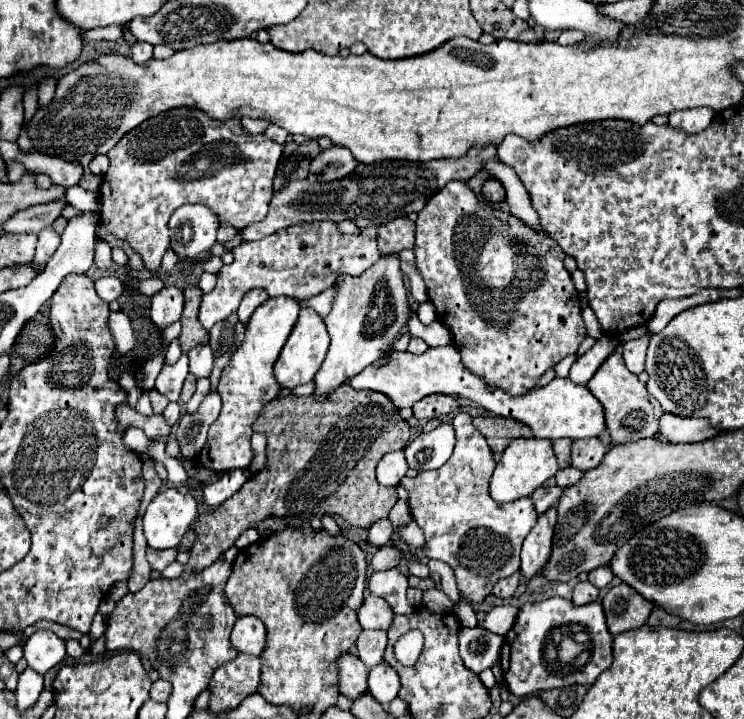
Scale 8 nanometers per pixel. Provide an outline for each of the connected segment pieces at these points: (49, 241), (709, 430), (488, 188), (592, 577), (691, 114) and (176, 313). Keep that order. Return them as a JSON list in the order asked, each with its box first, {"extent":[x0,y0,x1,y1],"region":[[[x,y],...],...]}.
[{"extent":[34,227,60,269],"region":[[[44,227],[38,233],[38,247],[36,247],[34,265],[42,269],[48,263],[48,257],[52,257],[52,253],[58,249],[58,245],[60,245],[60,235],[52,227]]]},{"extent":[660,413,720,443],"region":[[[664,413],[660,419],[660,431],[672,443],[700,443],[720,433],[720,429],[714,429],[706,419],[678,417],[678,415],[668,415],[668,413]]]},{"extent":[482,179,504,203],"region":[[[488,179],[482,187],[482,195],[490,203],[500,203],[500,201],[504,201],[504,187],[500,183],[496,183],[496,179]]]},{"extent":[588,567,614,589],"region":[[[596,567],[596,569],[592,569],[592,571],[588,573],[588,581],[590,581],[594,587],[598,587],[598,589],[606,587],[612,579],[614,579],[614,575],[612,575],[610,567]]]},{"extent":[670,107,716,133],"region":[[[710,107],[676,111],[676,113],[670,113],[670,125],[680,127],[686,133],[700,133],[702,129],[706,129],[712,123],[714,115],[716,115],[716,111],[710,109]]]},{"extent":[150,287,184,329],"region":[[[164,287],[160,293],[156,293],[152,297],[150,317],[160,329],[164,329],[164,327],[168,327],[180,319],[182,309],[184,309],[182,291],[176,287]]]}]

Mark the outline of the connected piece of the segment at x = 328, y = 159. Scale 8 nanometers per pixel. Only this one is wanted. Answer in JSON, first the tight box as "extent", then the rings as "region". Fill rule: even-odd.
{"extent":[310,145,358,181],"region":[[[332,145],[330,149],[322,151],[310,165],[310,181],[336,181],[340,177],[346,177],[356,169],[358,161],[352,157],[348,149],[342,149],[338,145]]]}

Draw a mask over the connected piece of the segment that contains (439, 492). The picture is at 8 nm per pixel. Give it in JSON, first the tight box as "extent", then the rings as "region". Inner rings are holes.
{"extent":[400,413,538,603],"region":[[[458,413],[452,421],[454,431],[456,431],[456,449],[452,457],[442,465],[440,469],[432,473],[418,473],[414,479],[404,477],[400,485],[410,493],[408,505],[414,521],[422,527],[424,537],[426,537],[426,555],[430,559],[440,559],[446,561],[454,575],[458,589],[462,597],[468,603],[480,603],[484,597],[492,591],[494,583],[502,577],[510,577],[520,569],[520,547],[526,535],[532,531],[536,525],[538,513],[532,505],[530,497],[522,497],[520,501],[514,503],[496,503],[490,493],[488,493],[488,481],[492,477],[492,471],[496,467],[492,451],[484,439],[484,435],[472,425],[472,417],[468,413]]]}

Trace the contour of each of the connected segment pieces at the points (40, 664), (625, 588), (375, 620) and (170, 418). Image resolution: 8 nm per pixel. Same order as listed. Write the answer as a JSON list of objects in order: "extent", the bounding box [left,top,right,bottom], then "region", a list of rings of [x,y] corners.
[{"extent":[24,629,66,675],"region":[[[38,629],[24,643],[24,659],[28,667],[44,675],[48,669],[58,665],[66,657],[66,647],[60,637],[48,629]]]},{"extent":[602,583,654,635],"region":[[[624,583],[612,587],[604,595],[602,607],[612,635],[642,627],[648,621],[650,611],[654,609],[650,601],[640,597],[640,593],[636,593],[630,585],[624,585]]]},{"extent":[358,595,394,631],"region":[[[368,595],[362,605],[358,607],[358,621],[362,625],[362,629],[384,629],[388,631],[392,625],[394,613],[390,609],[390,605],[378,597],[378,595]]]},{"extent":[162,401,180,427],"region":[[[176,401],[168,403],[168,407],[164,409],[164,413],[162,413],[162,415],[170,427],[172,427],[172,425],[176,425],[180,419],[180,405],[178,405]]]}]

